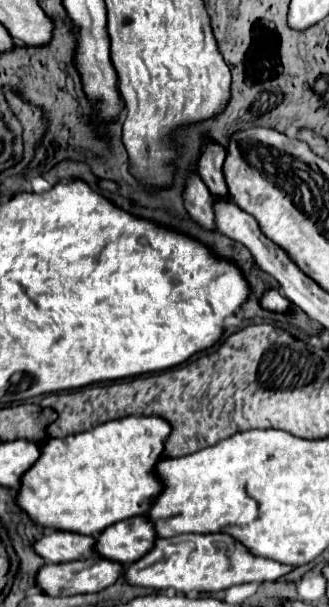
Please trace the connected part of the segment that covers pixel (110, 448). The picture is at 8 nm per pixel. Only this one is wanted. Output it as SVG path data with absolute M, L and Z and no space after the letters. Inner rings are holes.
M125 416L107 424L99 424L89 432L51 438L47 444L43 444L43 456L39 462L35 462L33 468L27 470L27 476L23 476L17 504L31 516L33 522L43 528L69 530L91 536L101 534L119 520L147 514L165 488L155 468L163 458L163 446L169 434L171 424L159 416Z

